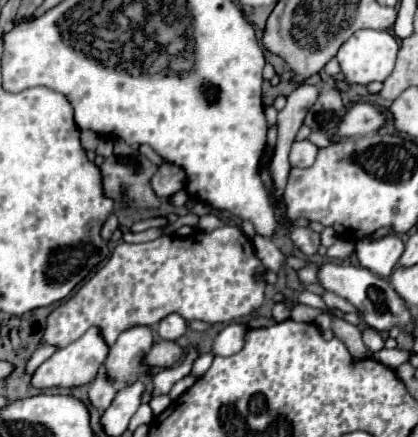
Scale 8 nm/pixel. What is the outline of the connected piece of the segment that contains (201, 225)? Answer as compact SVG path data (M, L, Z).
M212 214L202 216L200 222L196 224L196 228L198 228L198 230L204 230L204 232L212 232L212 230L218 228L218 226L222 226L222 220L216 218L216 216L212 216Z

